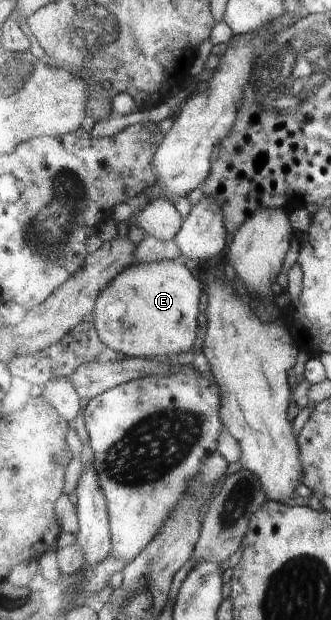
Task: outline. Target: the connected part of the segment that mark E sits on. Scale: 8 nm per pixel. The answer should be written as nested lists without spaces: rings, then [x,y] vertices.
[[[184,259],[135,262],[97,299],[95,322],[101,339],[127,357],[173,357],[194,351],[201,299],[206,293],[201,282],[194,265]]]

